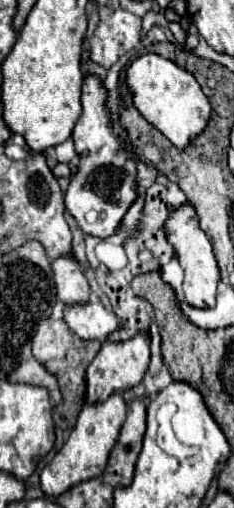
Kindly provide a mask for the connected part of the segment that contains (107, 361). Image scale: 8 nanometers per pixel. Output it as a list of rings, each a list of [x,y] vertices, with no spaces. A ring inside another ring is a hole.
[[[139,333],[129,341],[123,343],[109,343],[101,345],[101,351],[91,361],[87,369],[87,403],[103,403],[113,393],[123,393],[143,381],[149,365],[149,335]]]

